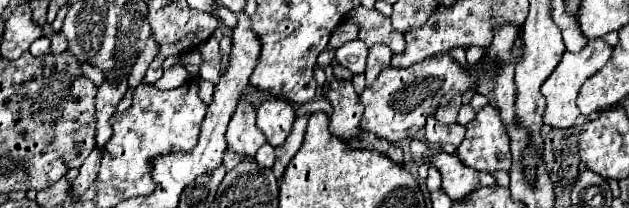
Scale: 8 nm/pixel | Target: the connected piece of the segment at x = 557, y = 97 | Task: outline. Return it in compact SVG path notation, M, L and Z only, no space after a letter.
M588 38L586 46L580 52L564 52L560 64L554 68L554 72L546 78L546 82L542 84L542 94L546 98L546 110L544 110L544 124L554 126L554 128L568 128L576 124L576 118L580 116L580 110L576 106L576 98L578 92L582 88L582 84L594 76L608 60L612 54L612 46L608 46L602 38Z

